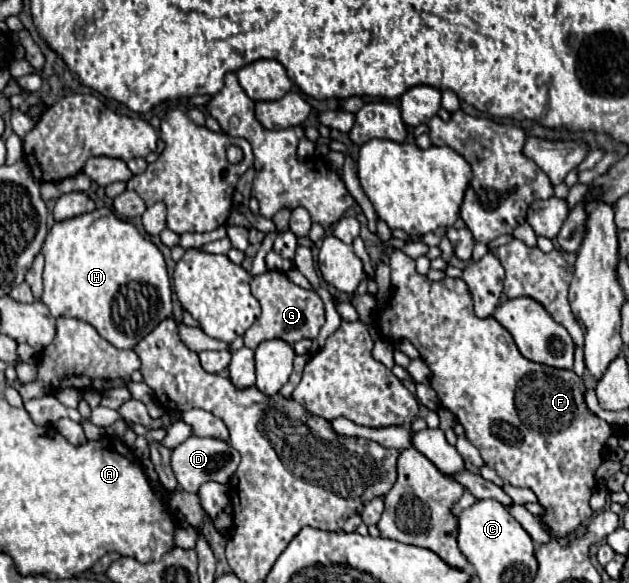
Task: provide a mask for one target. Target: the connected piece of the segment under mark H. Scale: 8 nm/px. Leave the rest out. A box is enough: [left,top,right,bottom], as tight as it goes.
[41,207,171,349]

